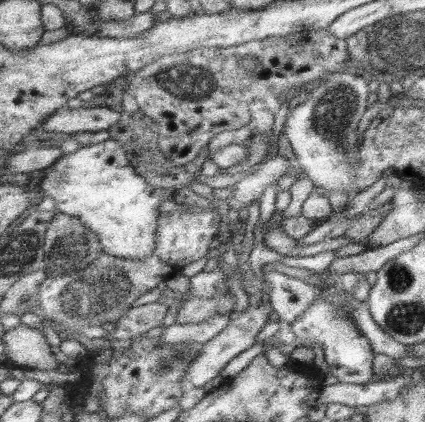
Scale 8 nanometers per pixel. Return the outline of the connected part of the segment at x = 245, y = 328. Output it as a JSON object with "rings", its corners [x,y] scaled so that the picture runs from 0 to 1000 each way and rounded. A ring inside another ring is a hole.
{"rings":[[[621,709],[624,723],[614,725],[614,713],[607,723],[586,725],[562,744],[544,746],[541,773],[536,773],[520,791],[513,791],[501,806],[492,806],[478,815],[471,829],[471,841],[447,863],[445,877],[435,884],[431,910],[438,919],[459,915],[478,919],[487,905],[496,905],[501,896],[518,891],[518,882],[544,858],[555,844],[576,834],[581,825],[591,825],[600,815],[605,791],[619,782],[619,773],[633,763],[633,744],[645,737],[633,709]]]}

